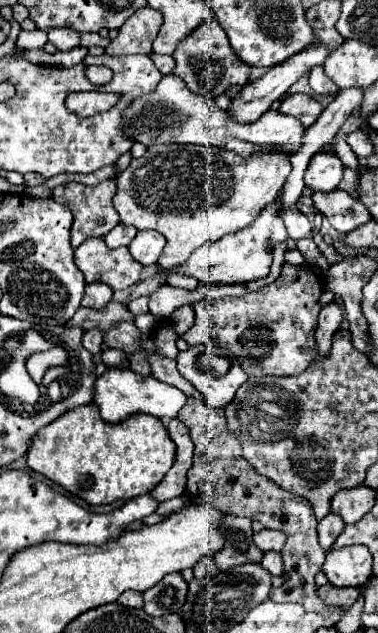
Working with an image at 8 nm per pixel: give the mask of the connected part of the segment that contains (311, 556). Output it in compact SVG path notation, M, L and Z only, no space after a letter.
M157 354L149 356L149 364L153 370L153 376L165 384L171 384L179 388L187 396L187 404L179 410L181 422L189 428L189 436L195 444L195 456L193 466L187 474L187 490L191 494L191 502L211 502L213 506L221 508L227 514L235 516L247 516L251 520L261 522L265 528L277 528L287 534L287 546L281 552L285 562L285 582L281 588L271 592L271 600L277 603L299 602L307 610L313 610L328 616L336 607L329 606L317 598L317 586L315 586L315 574L321 570L325 562L325 552L321 550L317 542L317 518L313 516L313 508L309 502L299 500L293 494L287 494L281 490L275 482L261 476L245 458L241 452L241 442L233 438L233 434L227 428L227 420L223 410L209 410L205 406L205 400L181 374L177 374L175 362L169 362L169 358L157 358Z

